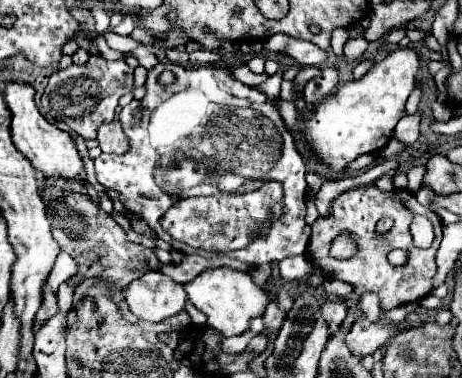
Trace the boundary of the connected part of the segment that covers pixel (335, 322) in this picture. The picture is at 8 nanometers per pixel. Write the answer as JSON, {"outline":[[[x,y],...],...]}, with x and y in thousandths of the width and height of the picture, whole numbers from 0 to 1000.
{"outline":[[[703,796],[699,802],[699,844],[712,860],[712,886],[721,892],[725,876],[742,860],[742,844],[751,839],[751,802],[747,796]]]}

